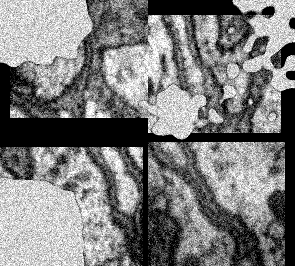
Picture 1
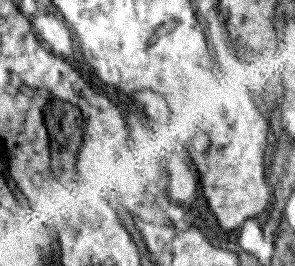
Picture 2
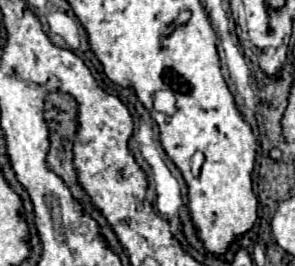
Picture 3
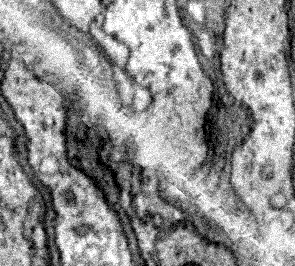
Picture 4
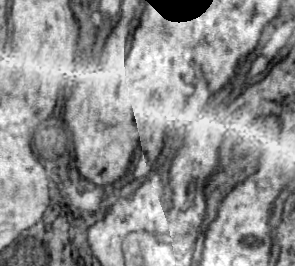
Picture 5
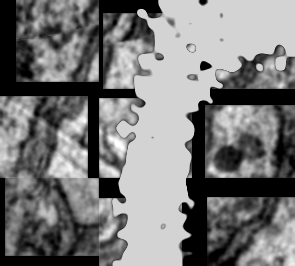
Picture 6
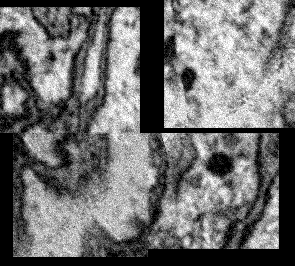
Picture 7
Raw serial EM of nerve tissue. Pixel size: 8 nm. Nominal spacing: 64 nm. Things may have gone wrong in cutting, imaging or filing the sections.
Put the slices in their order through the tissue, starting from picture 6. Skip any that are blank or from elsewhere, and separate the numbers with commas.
6, 7, 1, 3, 2, 4, 5

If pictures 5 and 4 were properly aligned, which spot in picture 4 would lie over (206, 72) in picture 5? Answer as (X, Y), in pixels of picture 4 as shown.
(96, 9)

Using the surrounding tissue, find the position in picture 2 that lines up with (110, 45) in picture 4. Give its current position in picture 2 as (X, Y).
(149, 100)

